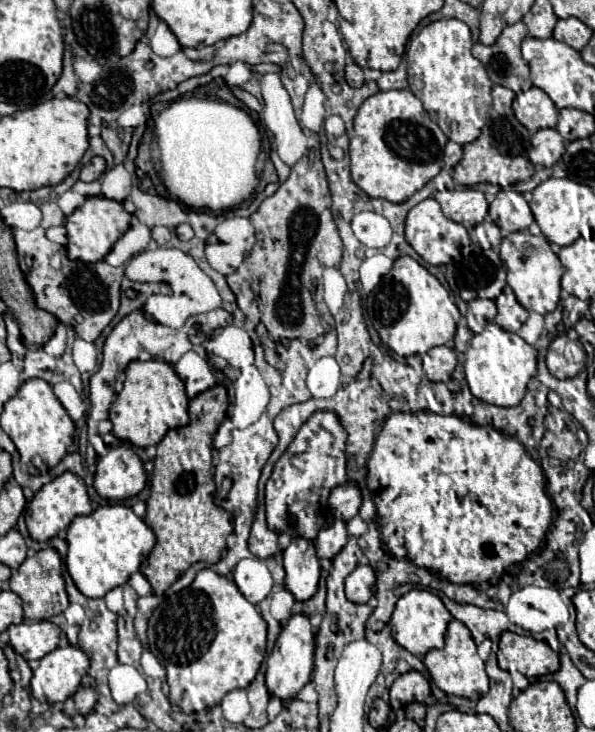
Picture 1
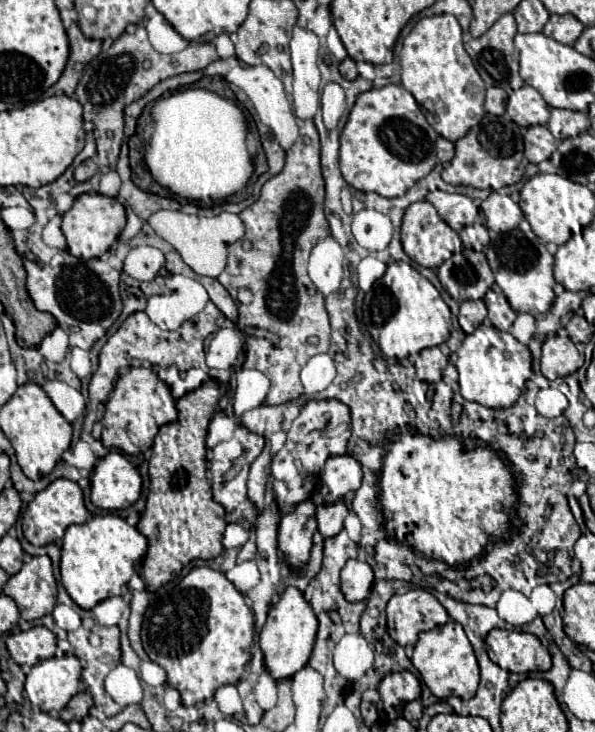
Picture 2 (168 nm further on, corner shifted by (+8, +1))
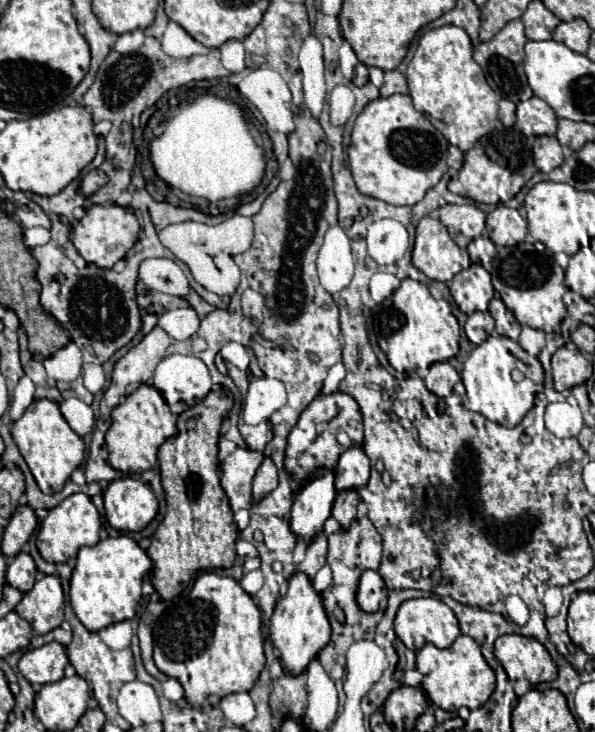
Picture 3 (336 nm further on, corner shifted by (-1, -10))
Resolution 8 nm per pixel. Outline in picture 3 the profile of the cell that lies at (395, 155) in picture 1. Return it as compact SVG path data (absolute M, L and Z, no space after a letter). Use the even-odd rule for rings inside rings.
M396 94L368 102L356 118L348 147L349 167L362 194L394 206L412 206L446 174L446 148L446 138L412 106L412 98Z

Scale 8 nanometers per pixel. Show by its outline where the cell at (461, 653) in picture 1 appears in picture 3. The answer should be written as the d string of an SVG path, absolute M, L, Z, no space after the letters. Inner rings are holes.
M460 634L450 648L436 648L434 644L424 644L416 654L416 670L422 674L422 690L428 694L430 702L442 710L456 712L460 706L476 710L486 704L496 686L494 670L484 660L478 644Z

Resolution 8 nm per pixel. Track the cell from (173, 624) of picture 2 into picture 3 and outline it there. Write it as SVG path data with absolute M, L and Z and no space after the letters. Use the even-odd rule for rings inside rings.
M212 572L198 576L190 594L174 600L158 618L154 662L184 686L186 700L196 708L218 706L232 692L248 692L266 664L260 610L252 596L230 576Z

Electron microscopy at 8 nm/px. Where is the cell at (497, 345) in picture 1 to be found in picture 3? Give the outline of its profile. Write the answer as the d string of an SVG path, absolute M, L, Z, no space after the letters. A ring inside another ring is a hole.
M492 334L472 350L464 362L462 382L466 386L466 408L482 414L490 422L514 428L534 406L536 394L544 390L544 368L538 358L520 348L518 342L506 336Z

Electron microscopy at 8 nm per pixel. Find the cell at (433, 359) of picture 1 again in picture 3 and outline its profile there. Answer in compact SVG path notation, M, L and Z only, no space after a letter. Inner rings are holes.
M450 362L432 364L428 376L424 378L426 388L436 396L450 396L458 382L460 382L460 376Z

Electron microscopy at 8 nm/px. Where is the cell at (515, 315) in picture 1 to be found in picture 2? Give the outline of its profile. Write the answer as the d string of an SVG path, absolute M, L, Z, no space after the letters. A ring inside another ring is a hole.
M497 285L487 291L487 295L485 295L483 301L485 301L487 309L489 309L489 317L487 317L487 319L489 319L491 325L495 325L497 329L507 331L507 329L513 325L513 321L517 319L517 313L511 309L509 301L505 299L505 295L501 293L501 289L499 289Z

